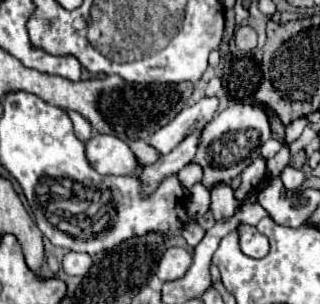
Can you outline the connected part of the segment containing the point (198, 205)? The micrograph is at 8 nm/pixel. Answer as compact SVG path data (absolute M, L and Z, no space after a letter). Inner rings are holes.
M194 185L190 191L190 205L188 205L188 213L192 219L200 219L202 213L208 211L210 205L210 191L206 185Z

